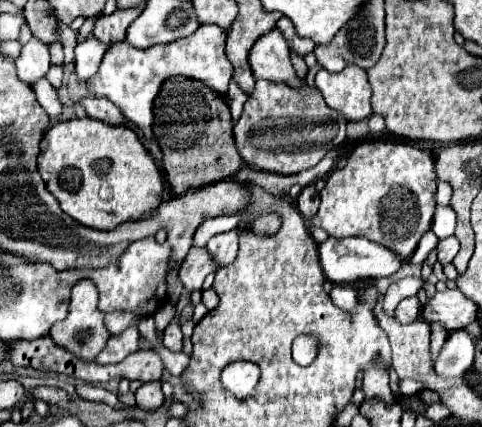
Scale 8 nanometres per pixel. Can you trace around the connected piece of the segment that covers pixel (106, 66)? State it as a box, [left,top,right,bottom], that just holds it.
[86,24,234,140]

